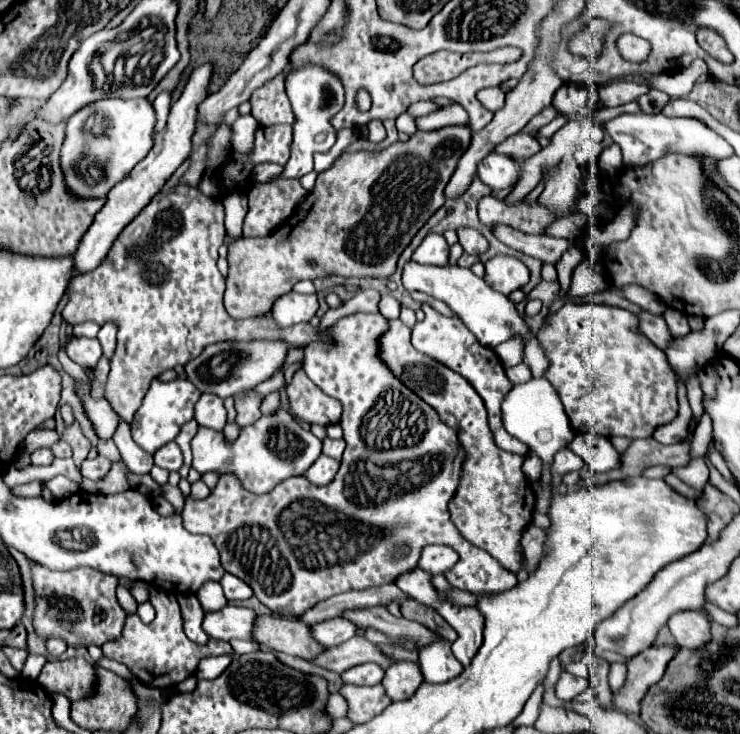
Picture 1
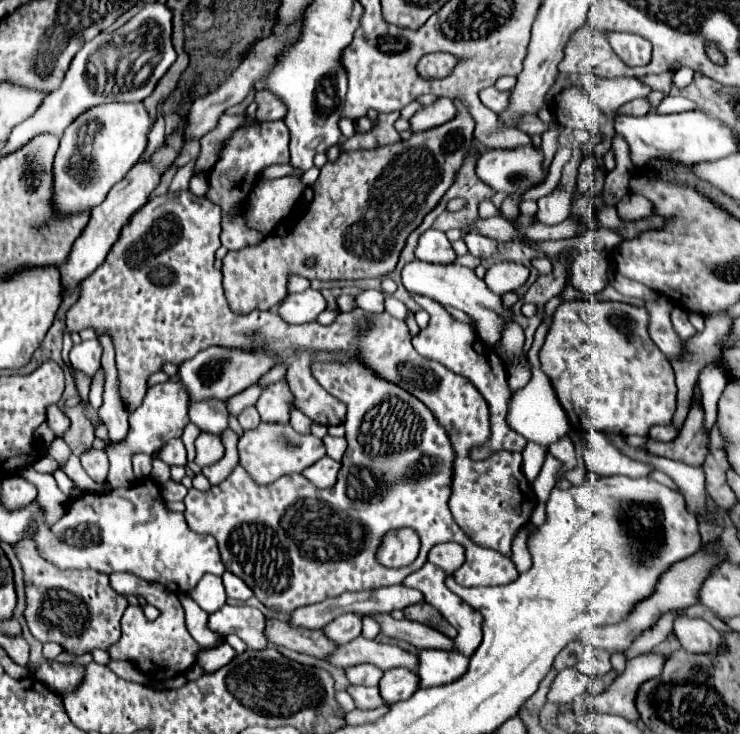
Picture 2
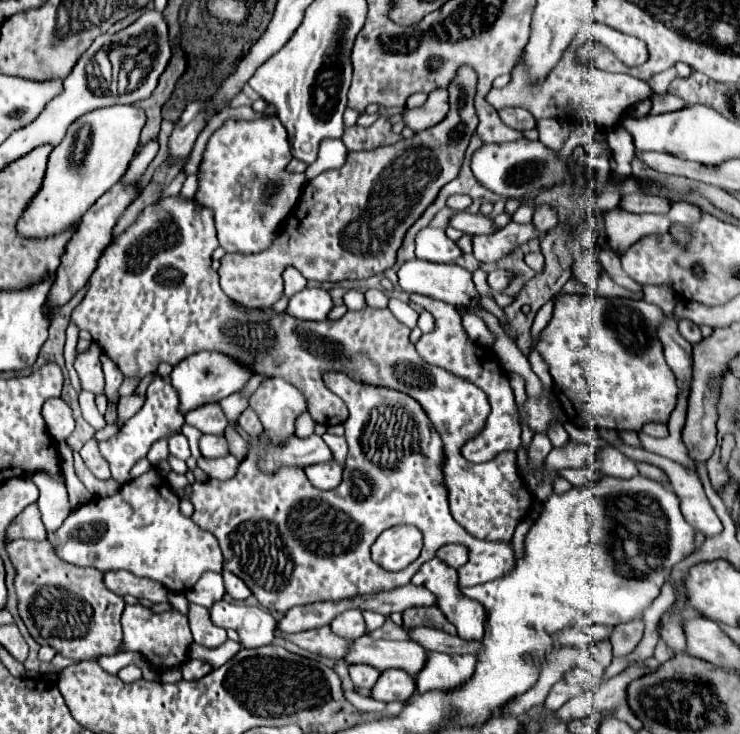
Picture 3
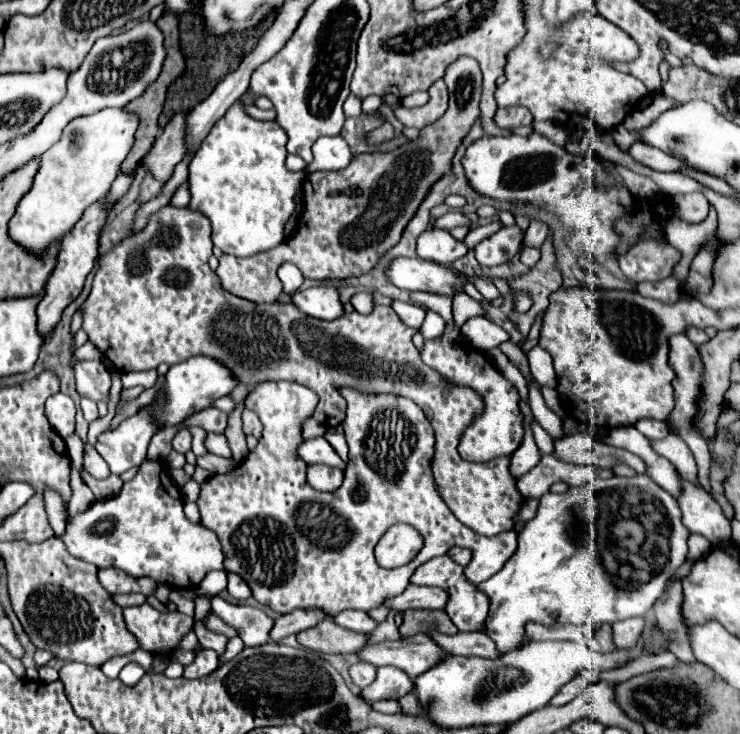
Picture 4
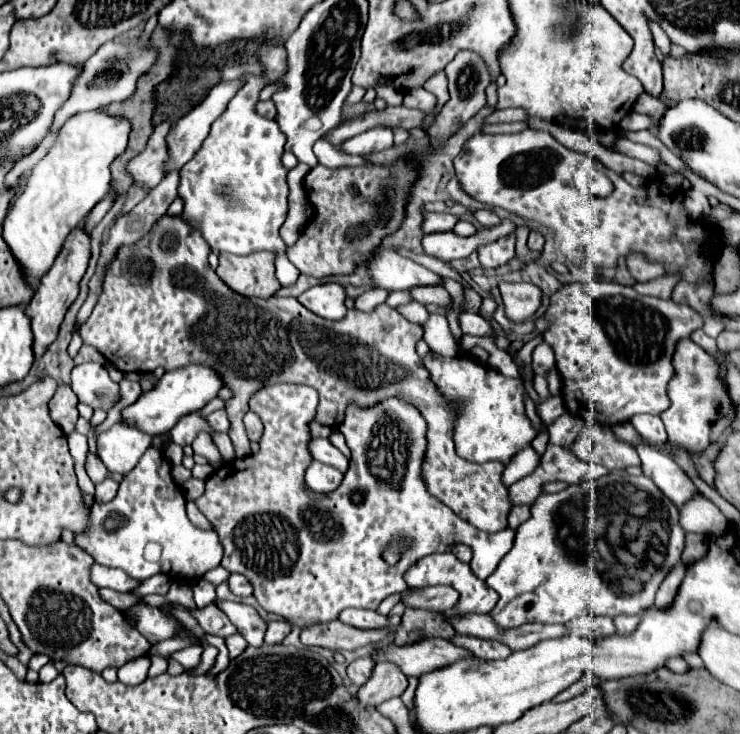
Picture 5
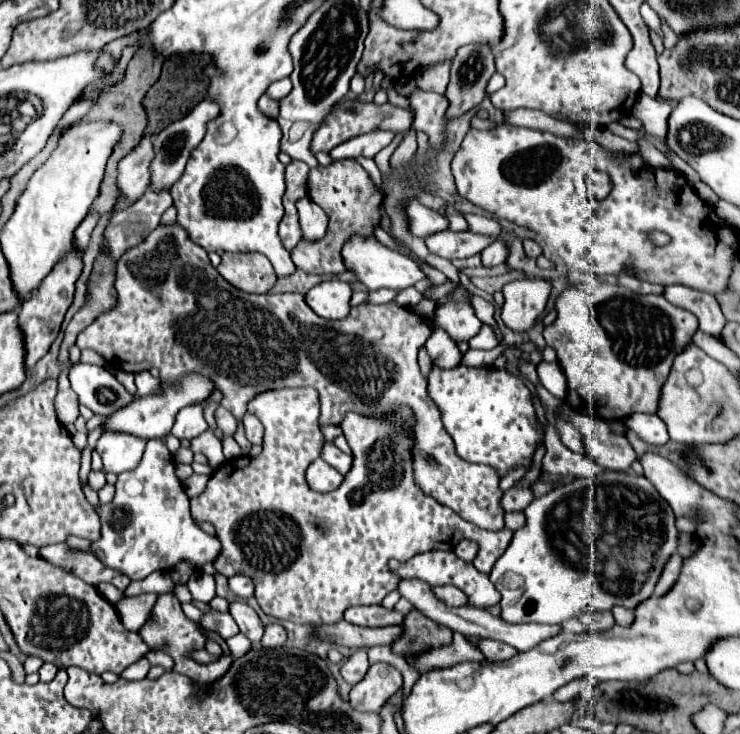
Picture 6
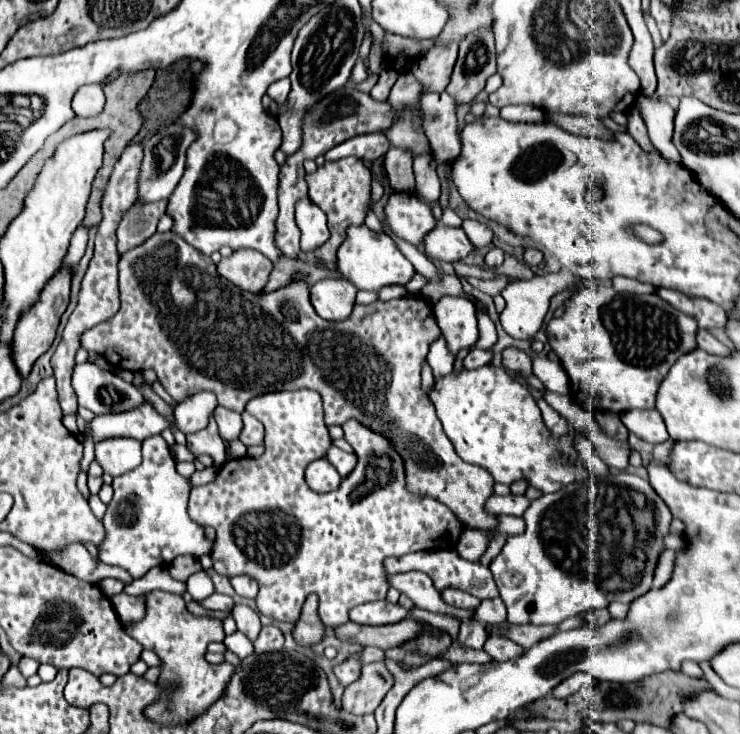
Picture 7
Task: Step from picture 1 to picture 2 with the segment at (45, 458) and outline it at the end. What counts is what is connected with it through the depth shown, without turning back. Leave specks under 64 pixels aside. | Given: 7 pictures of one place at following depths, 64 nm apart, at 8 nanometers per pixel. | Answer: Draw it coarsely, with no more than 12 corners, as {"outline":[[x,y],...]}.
{"outline":[[42,454],[32,468],[52,472],[58,468],[52,456]]}

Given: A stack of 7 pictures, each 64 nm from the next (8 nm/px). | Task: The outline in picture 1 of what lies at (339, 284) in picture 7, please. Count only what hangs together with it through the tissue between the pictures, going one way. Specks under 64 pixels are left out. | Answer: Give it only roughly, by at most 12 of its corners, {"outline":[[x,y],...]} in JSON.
{"outline":[[288,292],[272,306],[280,326],[310,322],[318,294]]}

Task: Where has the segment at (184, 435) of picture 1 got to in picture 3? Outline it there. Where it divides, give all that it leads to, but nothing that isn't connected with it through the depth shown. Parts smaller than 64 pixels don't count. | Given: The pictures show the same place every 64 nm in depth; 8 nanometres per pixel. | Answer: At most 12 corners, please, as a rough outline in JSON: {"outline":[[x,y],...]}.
{"outline":[[184,426],[188,436],[191,456],[201,456],[198,443],[202,432],[192,426]]}

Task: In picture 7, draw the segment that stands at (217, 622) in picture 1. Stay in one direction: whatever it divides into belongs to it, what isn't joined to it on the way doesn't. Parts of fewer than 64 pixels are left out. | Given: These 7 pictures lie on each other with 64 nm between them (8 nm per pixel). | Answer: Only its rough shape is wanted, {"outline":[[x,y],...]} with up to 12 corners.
{"outline":[[236,604],[232,618],[238,632],[252,642],[260,632],[256,610]]}

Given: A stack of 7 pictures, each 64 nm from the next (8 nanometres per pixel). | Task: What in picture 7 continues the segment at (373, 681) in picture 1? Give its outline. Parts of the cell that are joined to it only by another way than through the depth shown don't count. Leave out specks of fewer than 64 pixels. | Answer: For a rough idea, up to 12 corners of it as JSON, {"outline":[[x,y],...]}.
{"outline":[[358,658],[334,666],[334,674],[342,686],[358,678],[362,664]]}

